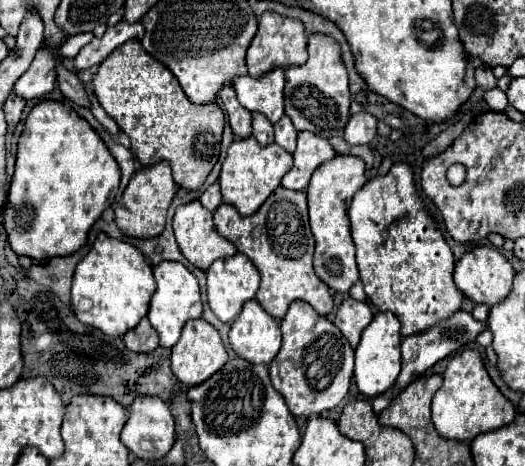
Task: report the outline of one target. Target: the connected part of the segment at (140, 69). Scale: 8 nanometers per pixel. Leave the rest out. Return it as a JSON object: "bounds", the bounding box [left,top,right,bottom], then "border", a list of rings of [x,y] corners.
{"bounds":[94,40,224,190],"border":[[[138,40],[124,42],[98,66],[98,72],[94,74],[94,94],[106,114],[114,118],[120,130],[130,138],[130,150],[144,166],[166,160],[172,166],[172,176],[178,186],[198,190],[204,184],[220,154],[224,112],[218,104],[192,104],[182,92],[176,76],[172,76],[172,72],[168,72],[168,68],[164,68],[164,64],[160,64],[156,58],[148,56],[148,52],[144,52]]]}

